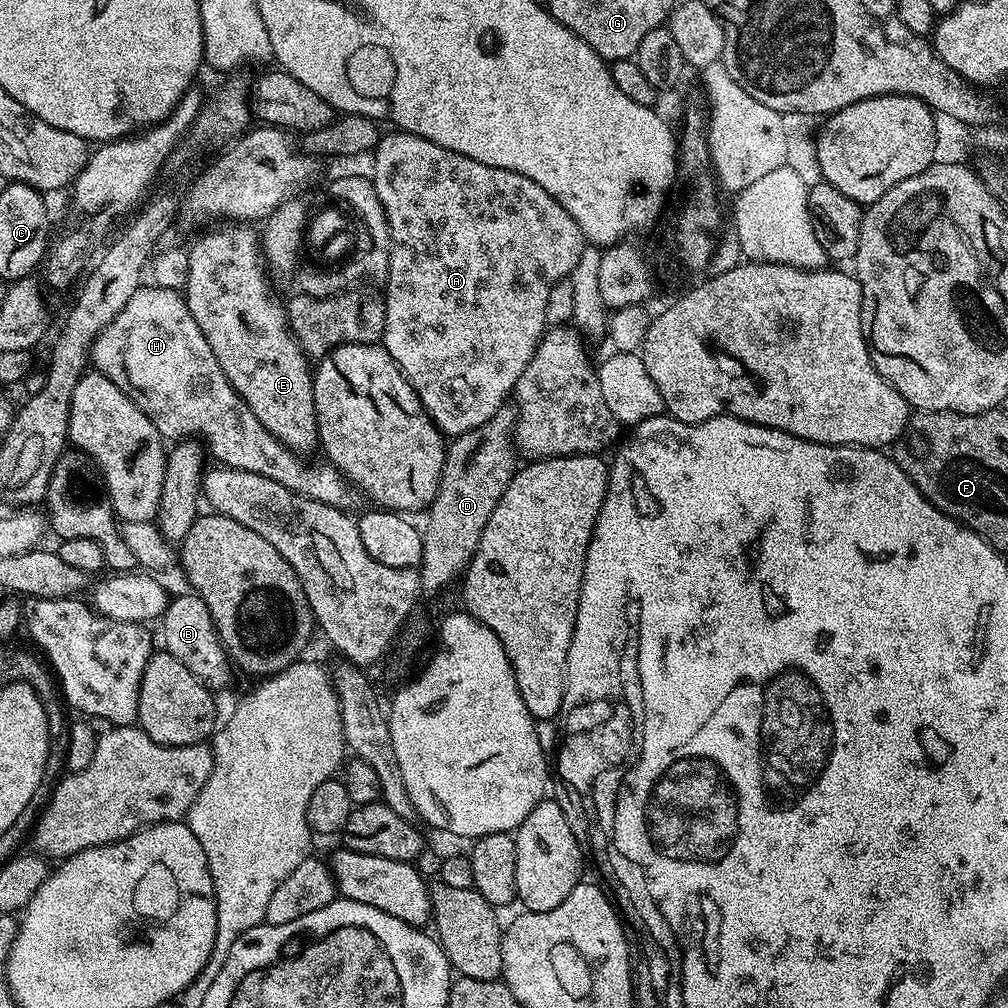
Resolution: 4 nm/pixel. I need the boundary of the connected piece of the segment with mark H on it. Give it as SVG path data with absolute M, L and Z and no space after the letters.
M149 287L139 288L130 302L122 306L122 314L98 333L90 351L91 367L121 388L144 411L146 418L154 422L165 441L199 438L217 465L260 474L314 502L352 510L357 489L337 468L327 462L308 465L303 455L280 444L254 418L254 410L246 406L222 374L218 358L210 350L206 334L198 330L198 322L194 322L194 314L190 314L183 295L174 289Z

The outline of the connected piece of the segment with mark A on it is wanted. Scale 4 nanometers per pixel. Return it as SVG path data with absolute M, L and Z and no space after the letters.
M392 130L392 133L381 135L376 143L372 160L370 179L378 194L378 202L382 202L386 222L388 223L388 289L382 292L384 301L384 339L382 347L394 358L394 362L402 370L402 374L414 386L422 406L428 411L428 417L436 423L445 437L455 438L482 426L490 414L494 414L513 395L518 378L522 378L522 370L534 358L540 339L544 337L548 319L546 318L546 298L550 298L550 290L560 280L571 277L574 266L586 245L582 230L566 210L538 182L530 182L522 174L514 170L502 170L498 166L486 166L486 162L474 162L474 158L466 158L466 154L458 154L454 150L446 150L418 134Z

